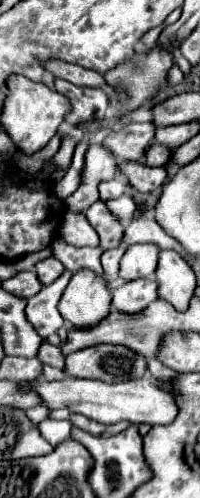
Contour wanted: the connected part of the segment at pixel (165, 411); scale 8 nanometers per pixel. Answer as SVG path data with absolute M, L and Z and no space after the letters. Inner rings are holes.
M144 375L140 379L130 379L124 383L104 383L104 381L92 381L92 379L76 379L68 377L64 381L36 381L36 387L32 387L40 393L44 399L44 405L50 409L68 407L70 413L80 413L92 421L98 423L148 423L148 425L168 425L178 415L178 405L174 401L174 395L160 389L150 375Z

